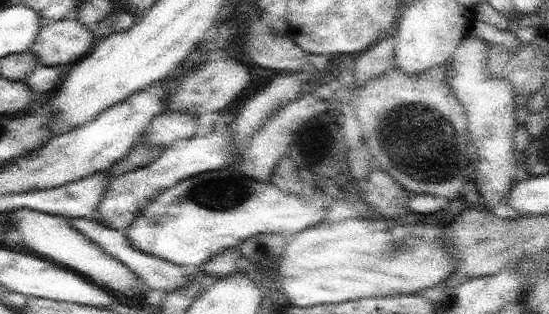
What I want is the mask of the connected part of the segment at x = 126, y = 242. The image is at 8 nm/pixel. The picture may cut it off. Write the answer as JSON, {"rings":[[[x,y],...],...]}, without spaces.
{"rings":[[[63,217],[65,221],[69,221],[77,231],[81,231],[87,239],[91,239],[93,243],[99,245],[99,249],[103,249],[105,253],[113,255],[119,263],[123,263],[127,269],[131,269],[137,279],[141,279],[149,289],[163,289],[167,293],[179,289],[181,285],[185,285],[189,281],[189,275],[191,271],[185,267],[185,265],[177,265],[177,263],[171,263],[163,257],[155,257],[153,253],[145,253],[141,249],[137,249],[131,239],[129,239],[129,229],[115,229],[115,227],[109,227],[109,225],[103,225],[99,223],[97,219],[83,219],[83,217]]]}

